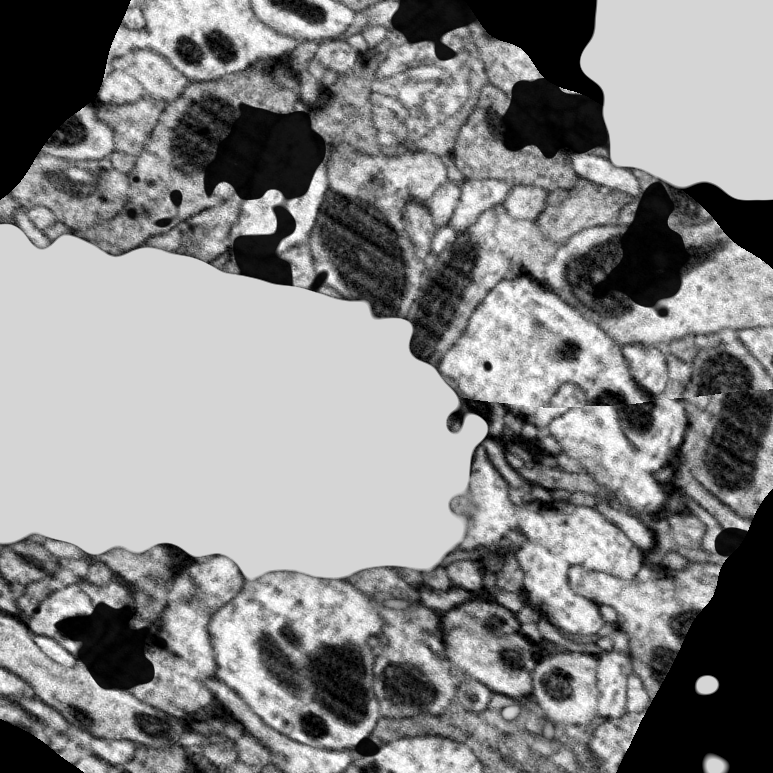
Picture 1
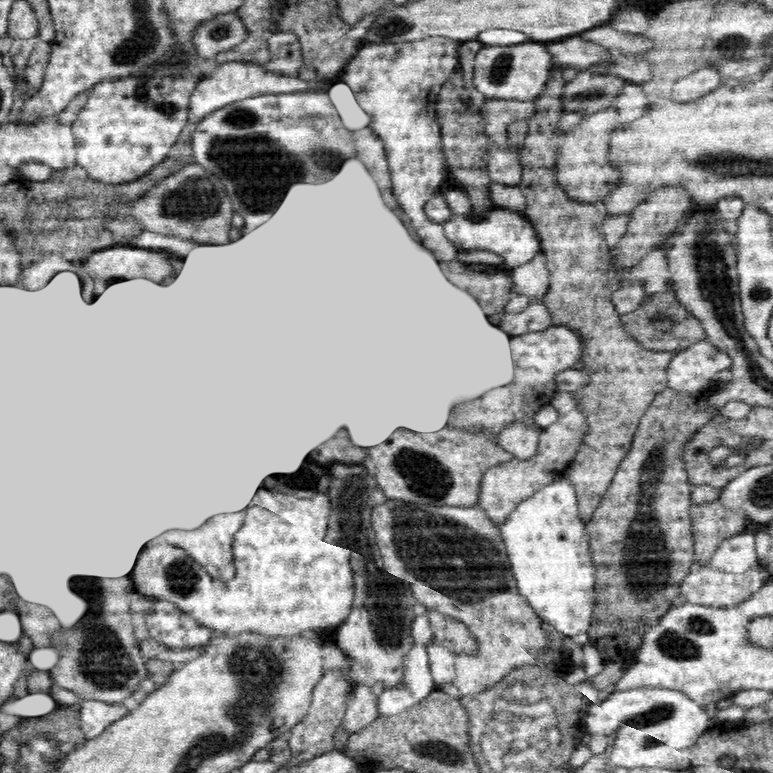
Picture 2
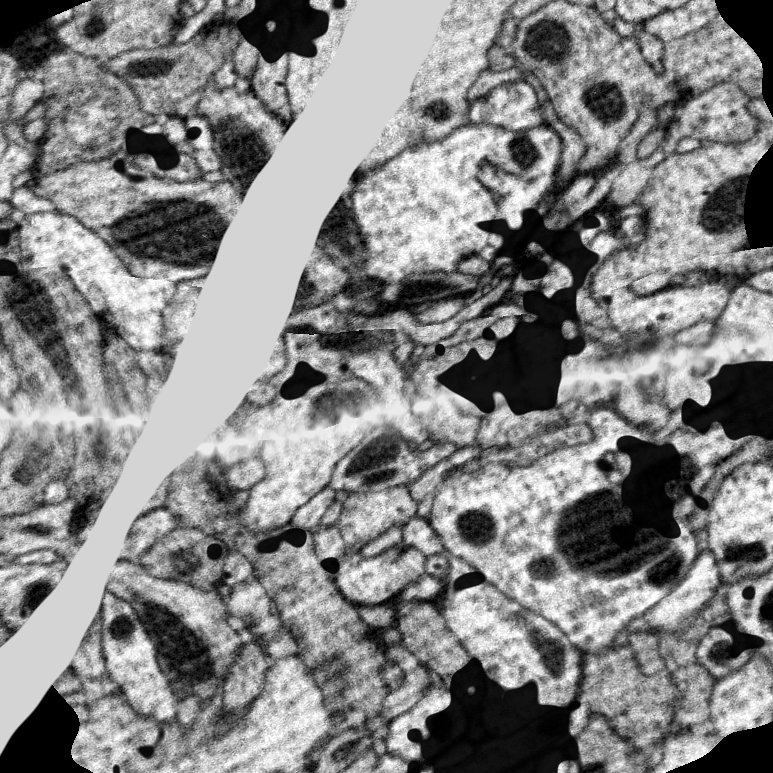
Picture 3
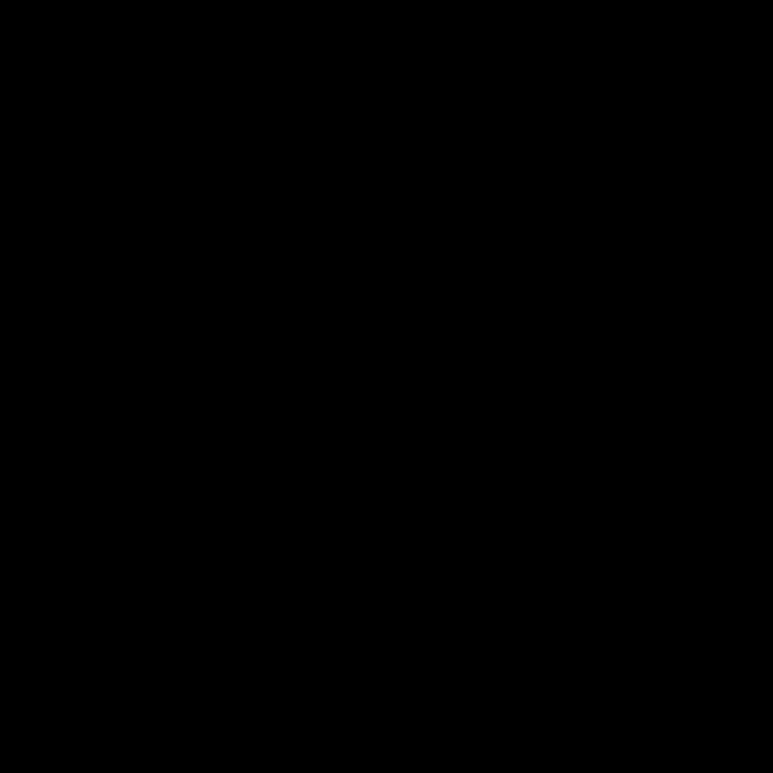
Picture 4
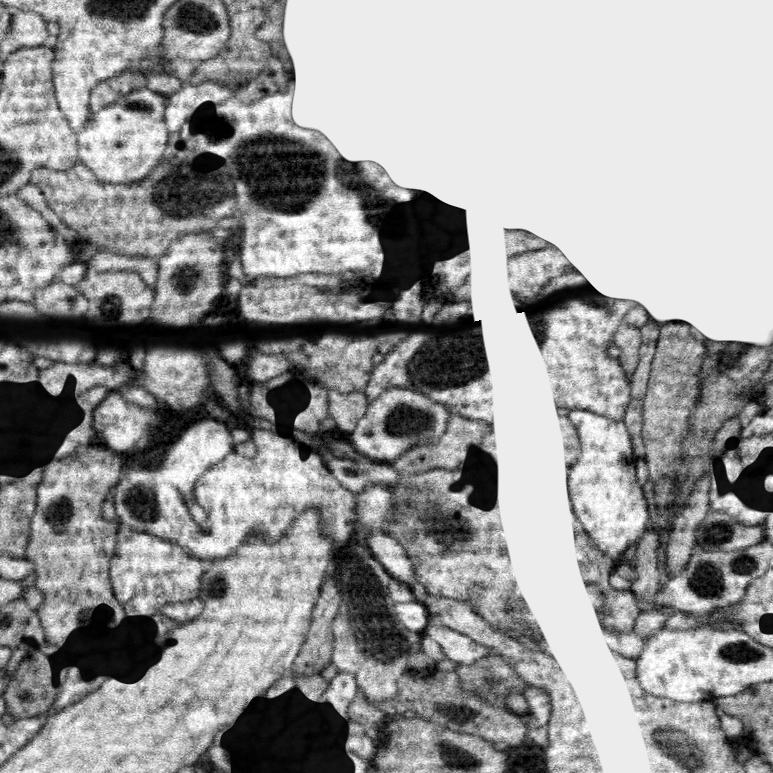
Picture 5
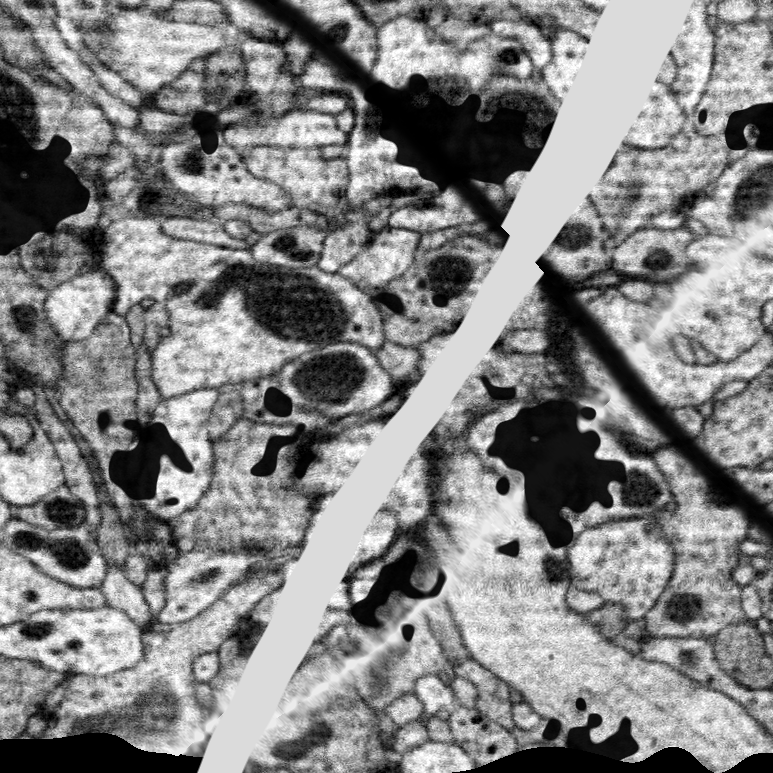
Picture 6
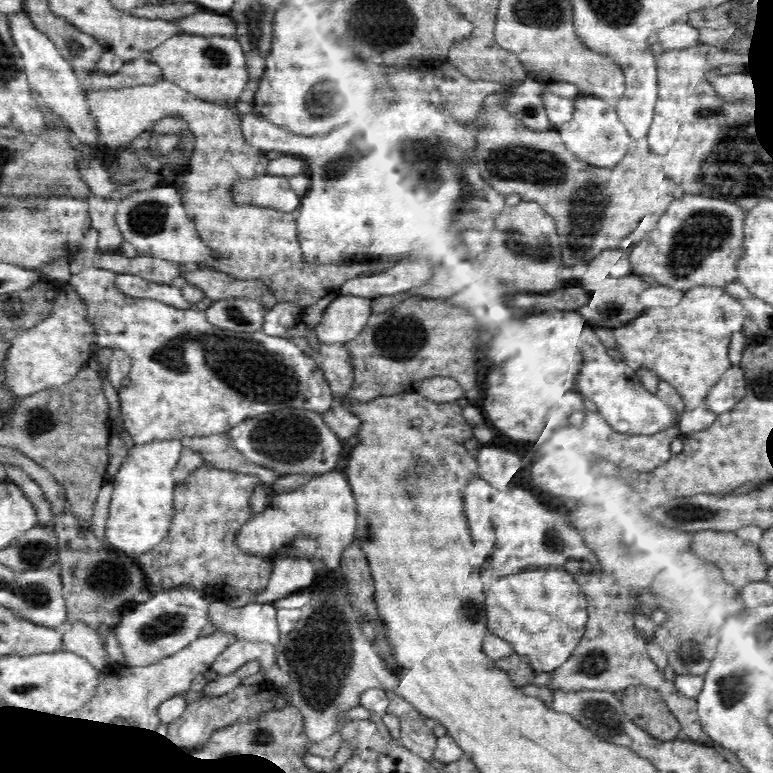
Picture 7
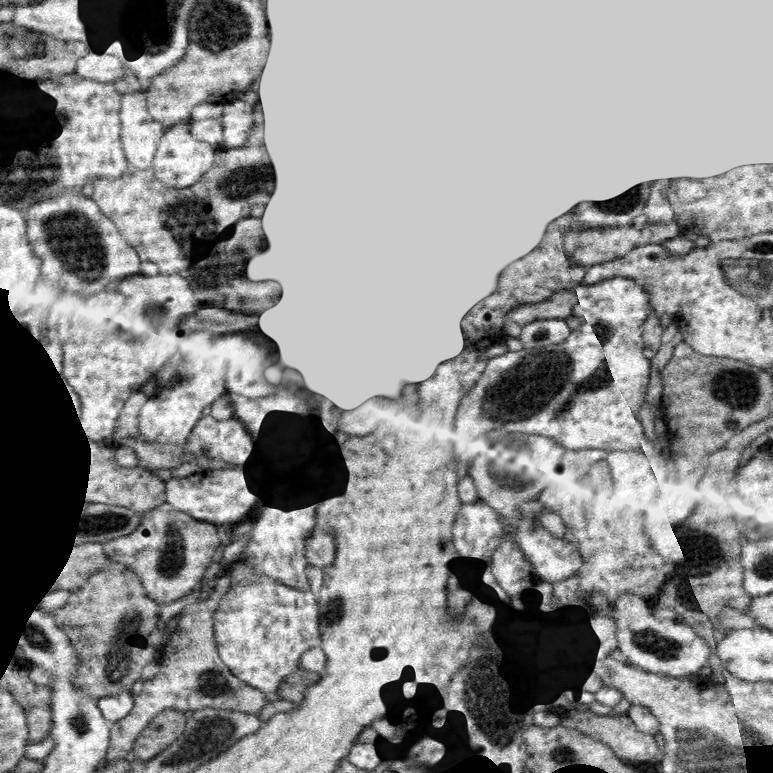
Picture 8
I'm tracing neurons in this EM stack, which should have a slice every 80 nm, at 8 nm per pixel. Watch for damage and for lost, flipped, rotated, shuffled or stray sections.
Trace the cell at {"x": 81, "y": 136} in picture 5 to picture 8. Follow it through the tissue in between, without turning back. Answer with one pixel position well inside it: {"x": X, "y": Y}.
{"x": 182, "y": 160}

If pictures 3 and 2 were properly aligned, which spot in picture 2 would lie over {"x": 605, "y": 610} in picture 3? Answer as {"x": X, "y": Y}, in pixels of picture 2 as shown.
{"x": 299, "y": 110}

